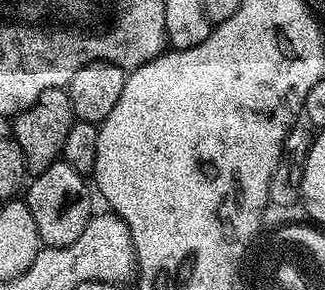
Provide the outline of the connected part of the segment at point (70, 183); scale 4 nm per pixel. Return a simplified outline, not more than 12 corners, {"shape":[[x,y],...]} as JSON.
{"shape":[[64,160],[23,200],[42,247],[79,240],[95,213],[90,183]]}

